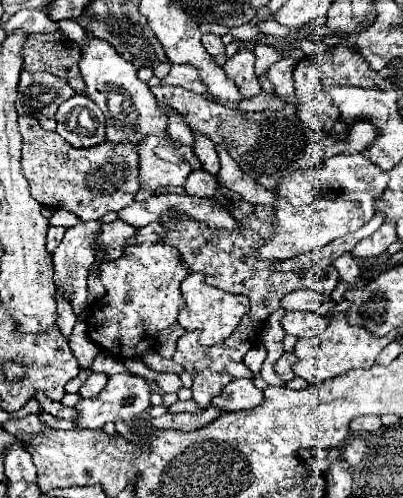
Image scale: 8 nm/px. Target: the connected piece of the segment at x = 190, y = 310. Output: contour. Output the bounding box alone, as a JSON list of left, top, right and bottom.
[177,274,249,346]

